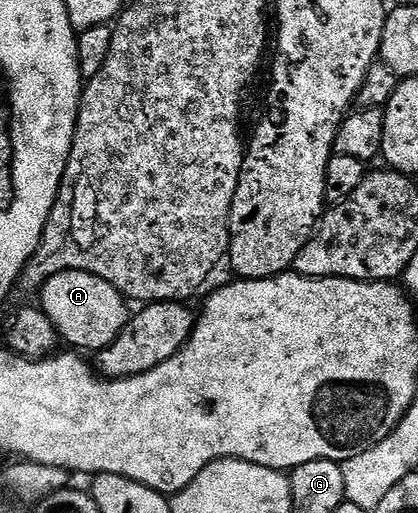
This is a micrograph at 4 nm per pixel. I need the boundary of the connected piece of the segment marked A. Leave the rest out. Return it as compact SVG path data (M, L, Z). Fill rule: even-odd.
M85 272L54 274L40 289L38 299L39 307L43 308L50 322L54 322L61 341L76 350L89 348L92 354L110 346L130 319L130 304L126 297L110 286L110 282Z

